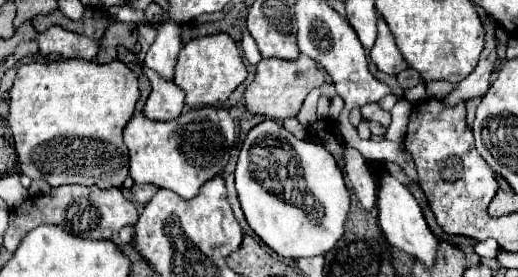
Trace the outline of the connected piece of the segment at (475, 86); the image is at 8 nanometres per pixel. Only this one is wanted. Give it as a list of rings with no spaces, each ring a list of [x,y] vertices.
[[[492,21],[490,25],[484,25],[484,29],[486,29],[486,45],[484,45],[484,51],[480,53],[480,61],[476,69],[464,81],[456,83],[456,87],[442,99],[442,105],[454,107],[458,103],[466,103],[470,99],[484,97],[486,91],[490,89],[490,73],[496,63],[496,45],[494,45],[496,23]]]

